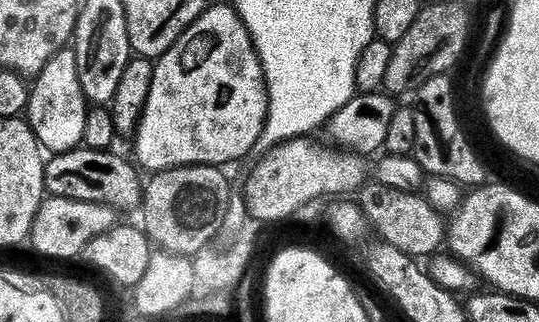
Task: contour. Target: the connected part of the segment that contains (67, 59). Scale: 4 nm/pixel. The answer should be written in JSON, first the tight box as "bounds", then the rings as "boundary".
{"bounds":[27,47,87,154],"boundary":[[[73,47],[58,51],[55,59],[51,59],[51,63],[47,63],[47,67],[43,67],[41,74],[32,82],[27,120],[42,150],[50,154],[70,153],[82,144],[83,127],[87,123],[87,100],[80,86]]]}

